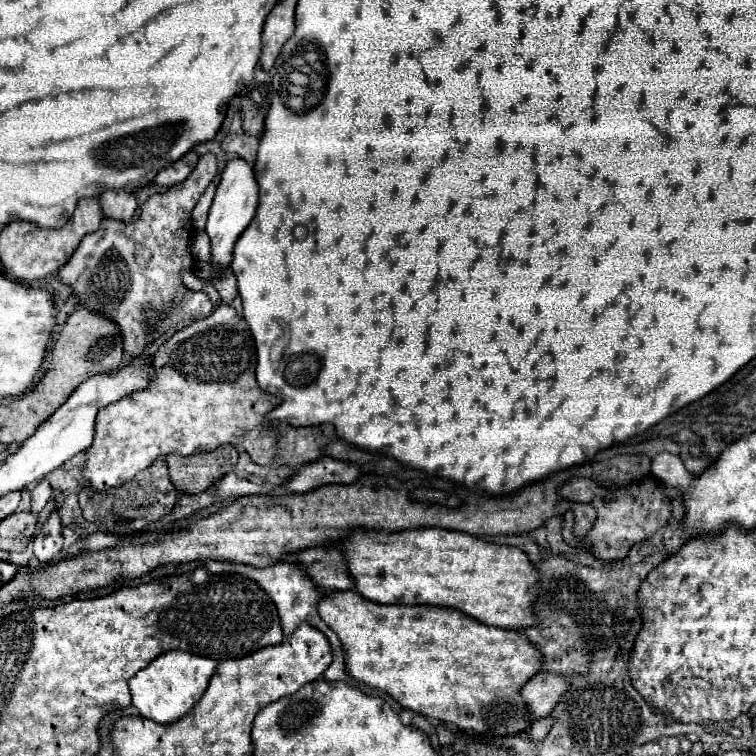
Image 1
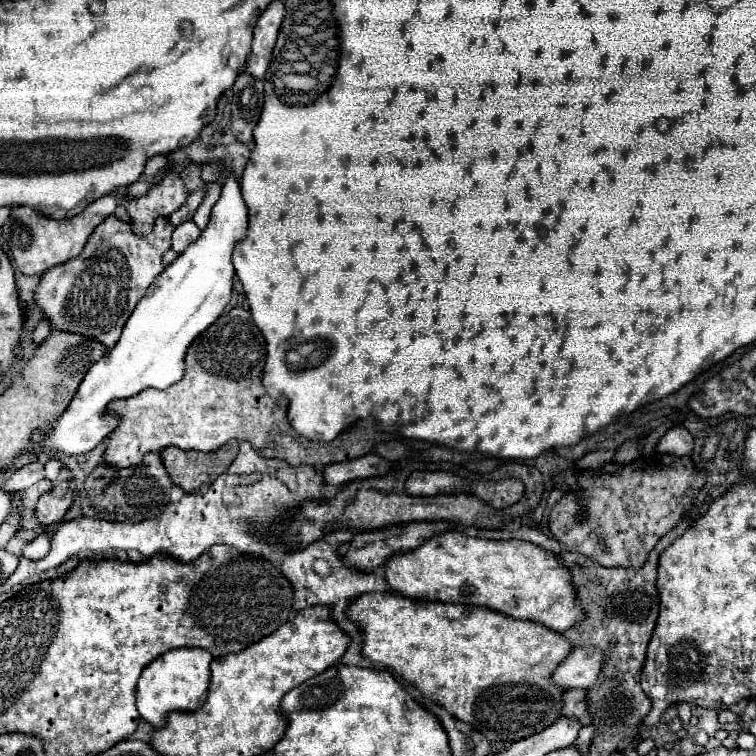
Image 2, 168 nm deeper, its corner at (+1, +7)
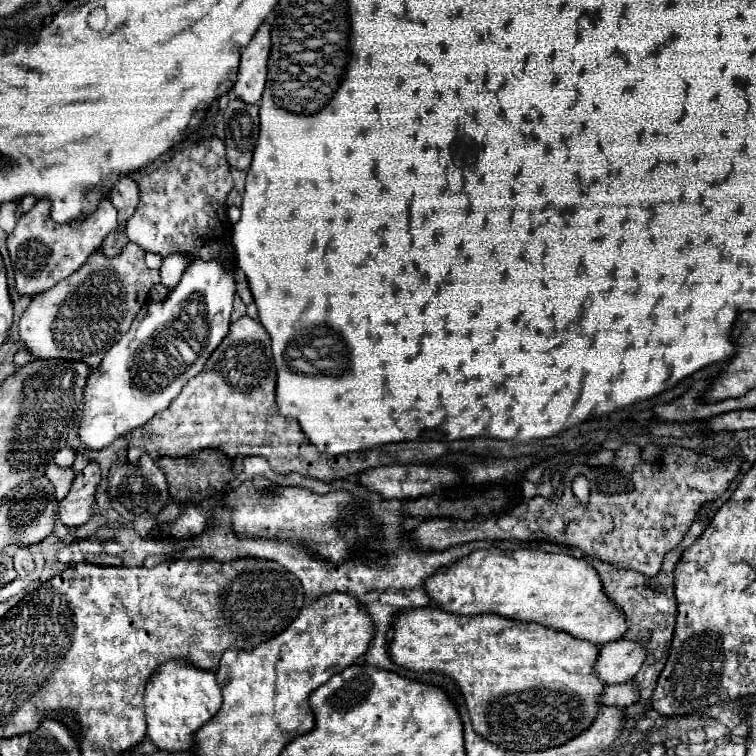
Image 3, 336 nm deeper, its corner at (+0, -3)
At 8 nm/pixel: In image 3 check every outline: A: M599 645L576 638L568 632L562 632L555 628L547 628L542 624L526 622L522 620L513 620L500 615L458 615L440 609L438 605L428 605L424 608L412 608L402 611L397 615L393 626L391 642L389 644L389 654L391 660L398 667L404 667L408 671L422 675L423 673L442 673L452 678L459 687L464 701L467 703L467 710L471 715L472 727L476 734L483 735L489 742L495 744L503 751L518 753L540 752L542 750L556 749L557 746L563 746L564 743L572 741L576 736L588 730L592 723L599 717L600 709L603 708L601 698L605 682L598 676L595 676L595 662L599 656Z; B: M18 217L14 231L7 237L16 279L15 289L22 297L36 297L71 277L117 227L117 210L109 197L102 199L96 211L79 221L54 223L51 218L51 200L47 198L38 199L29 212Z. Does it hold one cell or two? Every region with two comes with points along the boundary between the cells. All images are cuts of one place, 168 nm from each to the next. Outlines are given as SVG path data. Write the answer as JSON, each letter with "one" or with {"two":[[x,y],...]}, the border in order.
{"A":"one","B":"one"}

